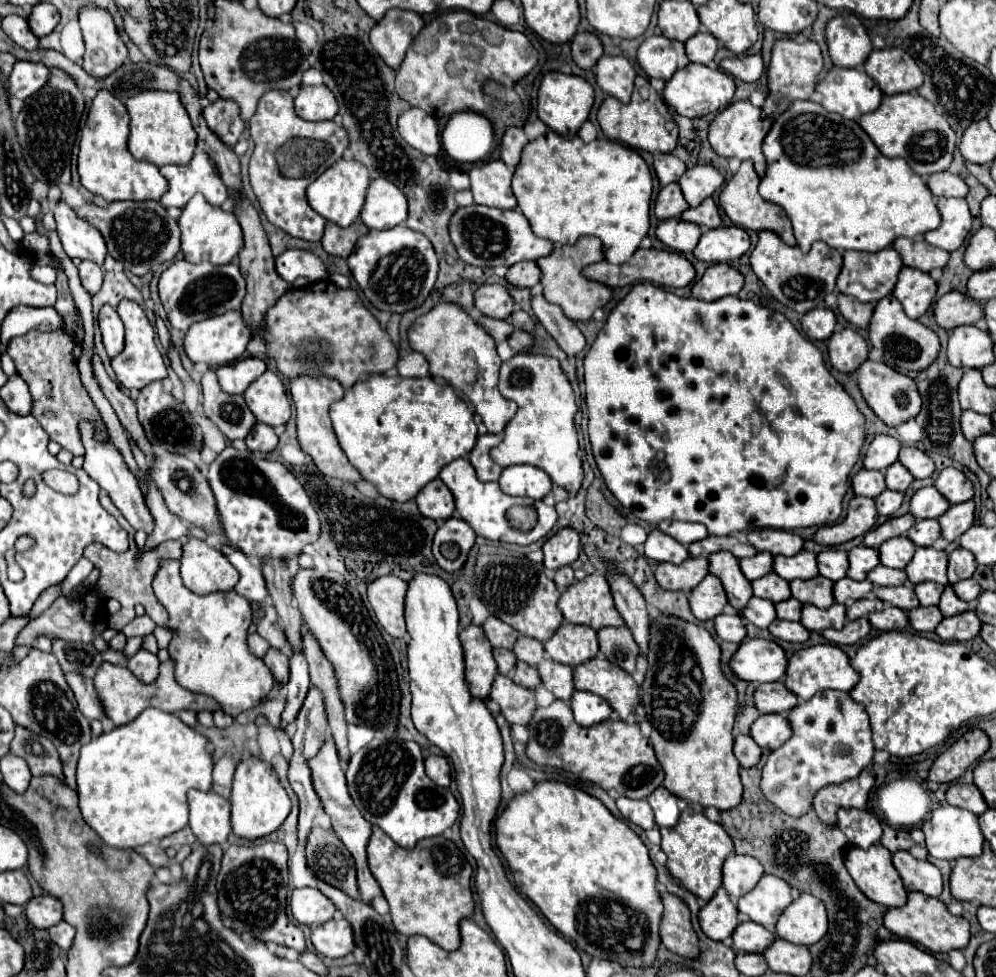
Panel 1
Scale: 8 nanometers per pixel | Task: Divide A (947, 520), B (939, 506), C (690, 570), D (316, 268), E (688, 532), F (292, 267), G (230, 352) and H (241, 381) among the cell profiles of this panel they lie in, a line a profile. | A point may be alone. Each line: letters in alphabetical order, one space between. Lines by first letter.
A
B
C
D F
E
G
H

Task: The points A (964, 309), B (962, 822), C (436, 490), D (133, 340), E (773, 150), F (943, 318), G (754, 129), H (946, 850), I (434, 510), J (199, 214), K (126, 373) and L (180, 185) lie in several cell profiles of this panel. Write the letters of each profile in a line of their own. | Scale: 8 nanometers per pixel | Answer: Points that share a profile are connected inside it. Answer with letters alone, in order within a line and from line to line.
A F
B H
C I
D K
E
G
J
L

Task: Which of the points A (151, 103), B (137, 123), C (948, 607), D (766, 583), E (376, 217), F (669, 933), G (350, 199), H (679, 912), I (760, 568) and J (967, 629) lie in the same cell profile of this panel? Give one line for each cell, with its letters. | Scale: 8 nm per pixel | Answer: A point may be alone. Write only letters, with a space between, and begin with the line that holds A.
A B
C
D
E
F H
G
I
J

